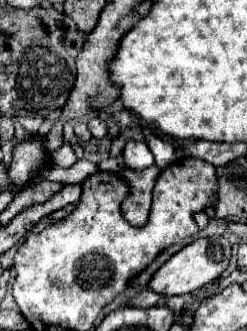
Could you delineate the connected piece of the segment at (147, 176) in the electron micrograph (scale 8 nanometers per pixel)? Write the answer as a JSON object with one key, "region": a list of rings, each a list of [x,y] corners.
{"region":[[[151,166],[149,170],[141,172],[121,170],[121,176],[131,186],[131,196],[121,204],[121,212],[131,226],[143,226],[147,222],[151,210],[151,190],[157,180],[157,174],[159,174],[157,166]]]}

